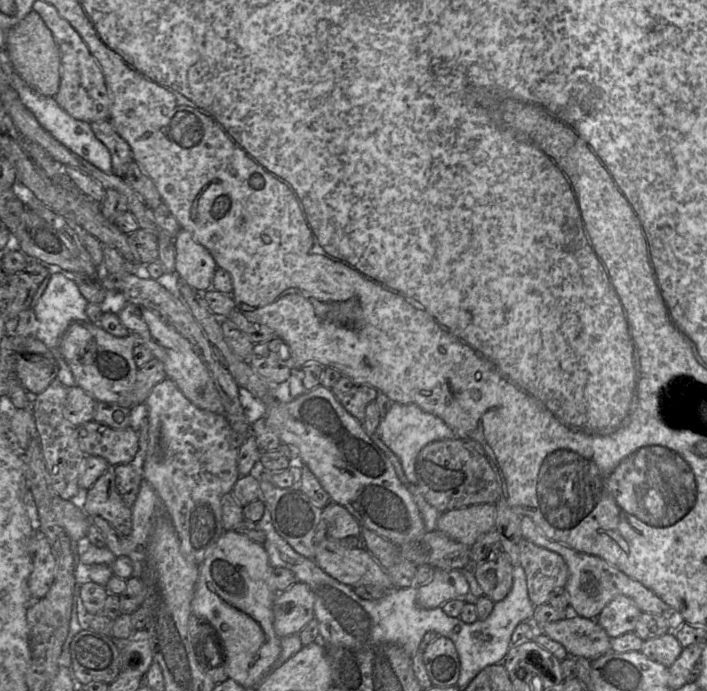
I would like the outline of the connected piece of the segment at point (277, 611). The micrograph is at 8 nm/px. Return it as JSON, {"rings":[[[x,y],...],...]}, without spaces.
{"rings":[[[296,582],[279,592],[273,603],[273,625],[277,636],[284,638],[299,634],[303,627],[315,617],[314,603],[312,590],[303,582]]]}

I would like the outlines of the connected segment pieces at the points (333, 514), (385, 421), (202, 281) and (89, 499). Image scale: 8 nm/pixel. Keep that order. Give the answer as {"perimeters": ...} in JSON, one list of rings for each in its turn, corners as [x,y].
{"perimeters":[[[[329,502],[322,512],[327,525],[327,536],[342,540],[348,536],[361,536],[361,525],[343,506]]],[[[395,402],[388,413],[381,418],[376,433],[399,458],[406,478],[413,484],[417,483],[415,463],[421,449],[433,441],[454,439],[456,437],[453,430],[439,417],[423,411],[415,404]]],[[[183,228],[174,237],[174,247],[176,279],[199,292],[212,288],[218,266],[211,253]]],[[[113,468],[108,469],[88,489],[83,510],[90,517],[104,518],[122,535],[130,535],[132,510],[117,490]]]]}

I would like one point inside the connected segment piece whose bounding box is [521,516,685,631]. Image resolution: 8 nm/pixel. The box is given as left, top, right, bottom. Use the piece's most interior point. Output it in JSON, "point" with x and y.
{"point":[592,583]}

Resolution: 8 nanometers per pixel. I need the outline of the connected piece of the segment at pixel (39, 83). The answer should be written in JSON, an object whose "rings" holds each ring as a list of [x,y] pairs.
{"rings":[[[32,10],[7,33],[7,52],[14,70],[34,90],[55,96],[61,82],[61,54],[56,40],[42,17]]]}

